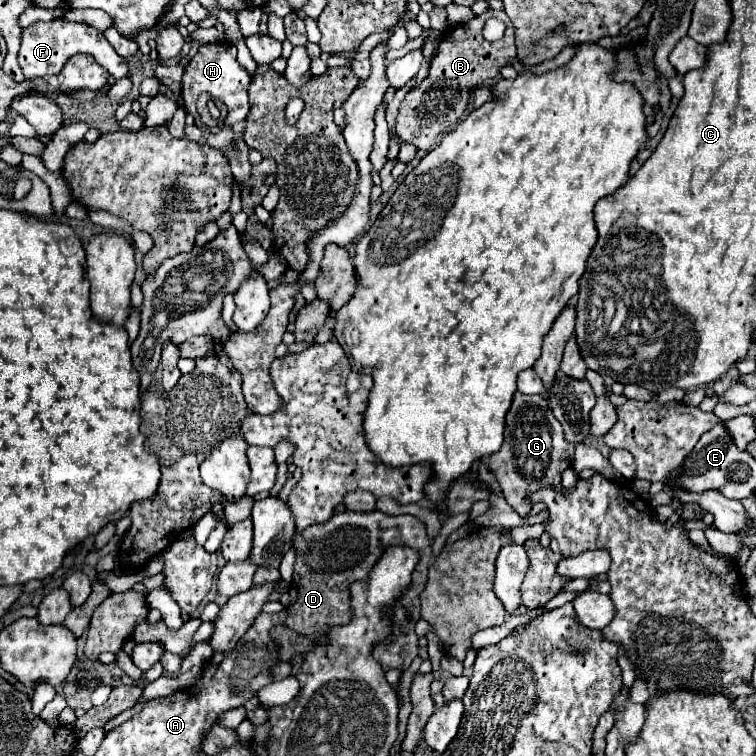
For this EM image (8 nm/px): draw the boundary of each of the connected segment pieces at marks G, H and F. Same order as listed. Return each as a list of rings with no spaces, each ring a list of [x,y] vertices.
[[[517,391],[513,397],[513,405],[507,413],[503,447],[495,455],[491,455],[489,469],[497,477],[507,503],[519,515],[527,515],[533,507],[527,497],[543,489],[545,485],[559,487],[563,471],[573,467],[573,453],[575,445],[569,445],[563,439],[561,423],[553,417],[549,403],[541,395],[523,395]]]
[[[211,43],[211,45],[203,45],[199,49],[199,53],[189,61],[189,65],[185,67],[185,75],[183,75],[183,101],[187,107],[187,113],[191,113],[195,117],[195,101],[199,99],[201,93],[209,93],[215,99],[221,99],[229,113],[227,113],[227,123],[239,123],[247,117],[249,113],[249,99],[247,99],[247,87],[249,87],[249,73],[245,67],[241,67],[235,59],[237,49],[231,43]]]
[[[53,19],[49,23],[33,23],[27,29],[23,29],[23,41],[21,41],[21,51],[19,51],[19,67],[27,79],[35,77],[45,77],[45,75],[57,75],[61,73],[63,65],[67,63],[69,57],[77,53],[87,53],[93,55],[99,65],[103,65],[111,77],[121,79],[127,75],[127,61],[115,53],[115,49],[105,41],[103,33],[97,29],[83,25],[83,23],[71,23],[65,19]]]

